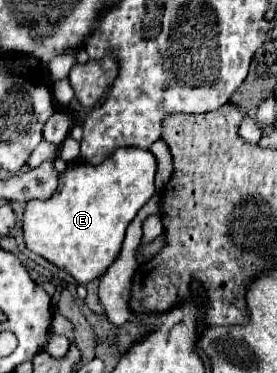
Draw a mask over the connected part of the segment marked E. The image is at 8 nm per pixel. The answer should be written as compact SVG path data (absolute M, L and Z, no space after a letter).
M118 149L114 155L100 165L70 165L60 175L60 185L56 193L46 201L30 201L24 209L22 217L22 229L24 229L24 243L26 247L54 263L58 269L66 271L80 283L90 283L92 279L106 273L106 269L114 263L118 257L122 243L124 243L124 231L130 225L130 221L136 217L136 213L150 201L154 195L154 175L156 175L156 159L150 151L144 149Z

